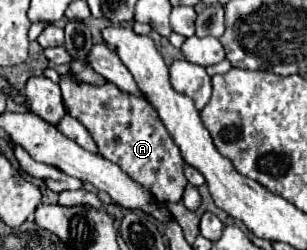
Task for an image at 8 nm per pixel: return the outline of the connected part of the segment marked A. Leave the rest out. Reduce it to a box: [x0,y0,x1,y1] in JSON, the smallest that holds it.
[59,75,187,201]

